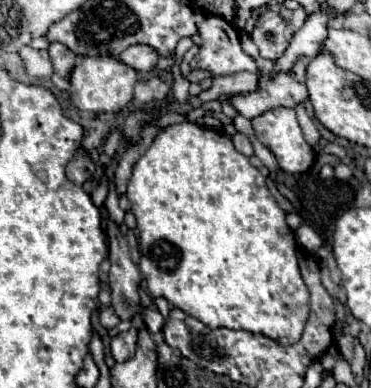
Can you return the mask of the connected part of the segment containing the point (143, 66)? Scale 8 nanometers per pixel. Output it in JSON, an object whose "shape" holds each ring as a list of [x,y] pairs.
{"shape":[[[129,46],[127,50],[123,50],[119,56],[119,60],[123,60],[127,66],[135,68],[137,72],[151,72],[157,66],[159,54],[157,50],[153,50],[151,46]]]}

